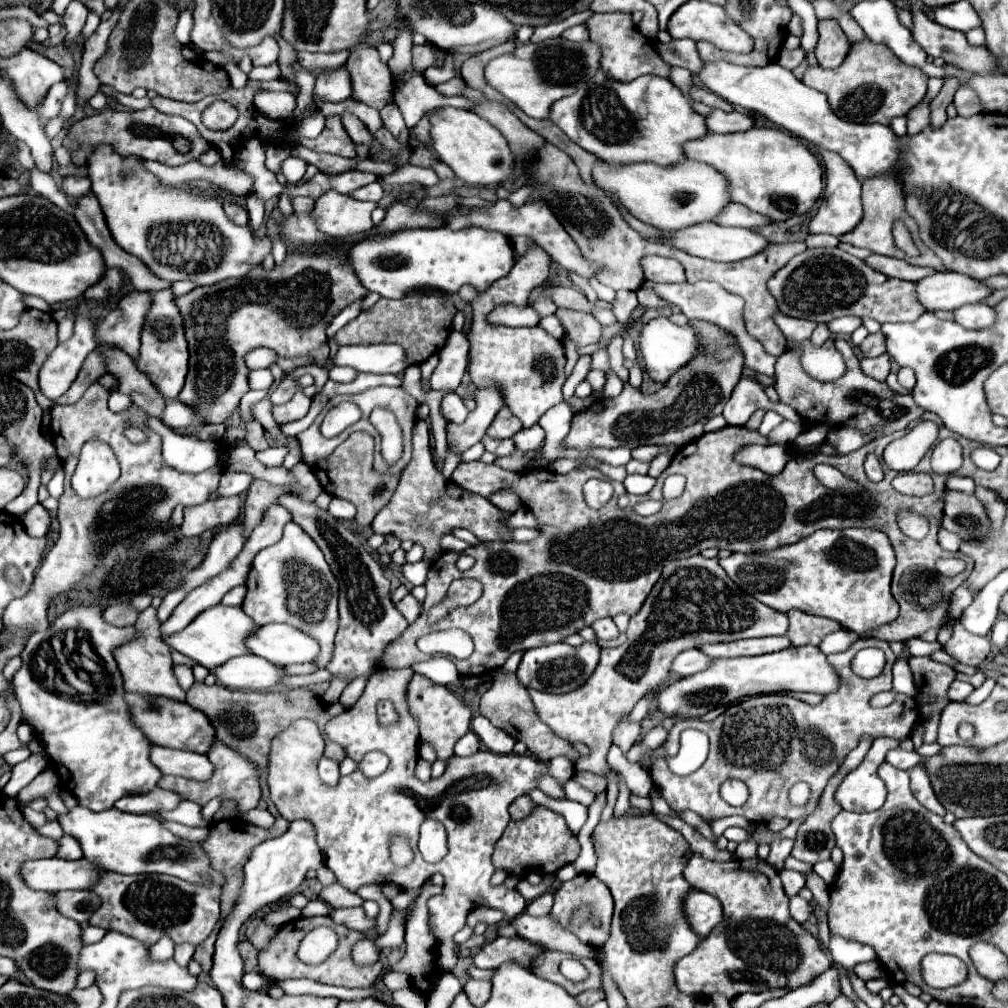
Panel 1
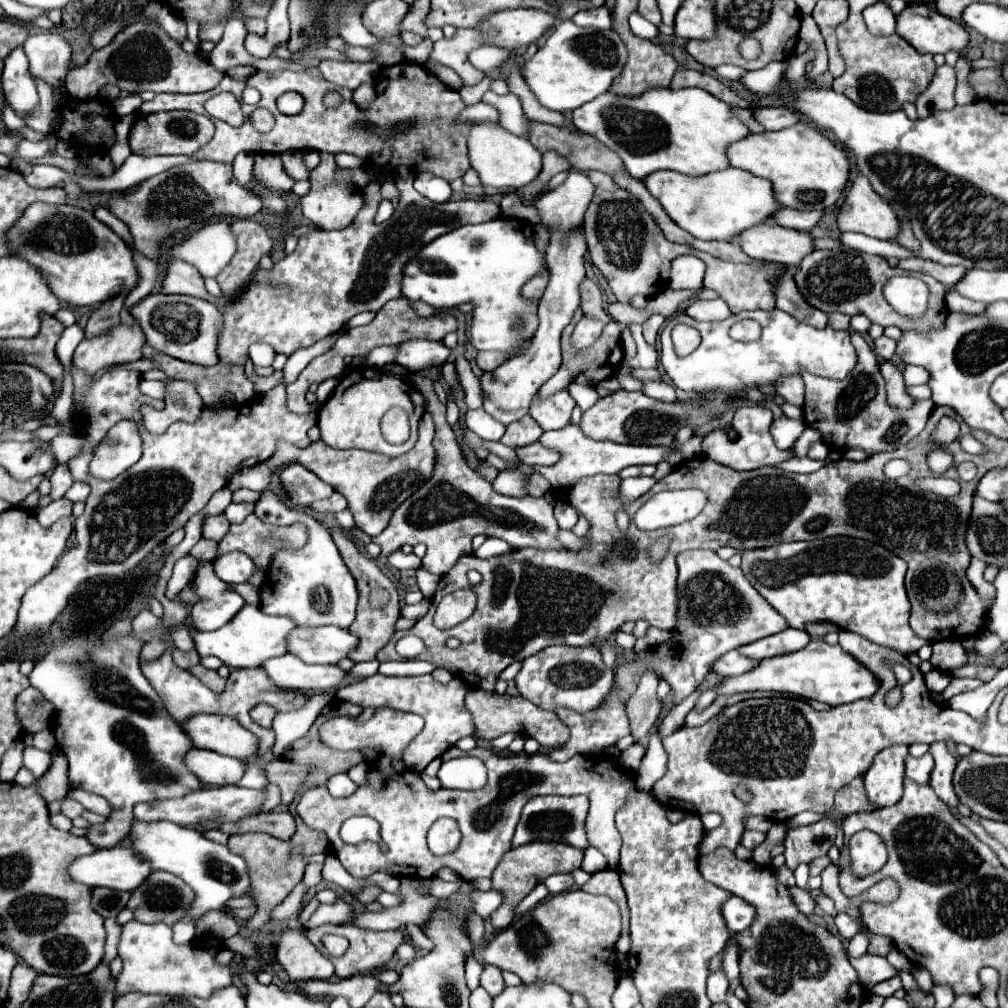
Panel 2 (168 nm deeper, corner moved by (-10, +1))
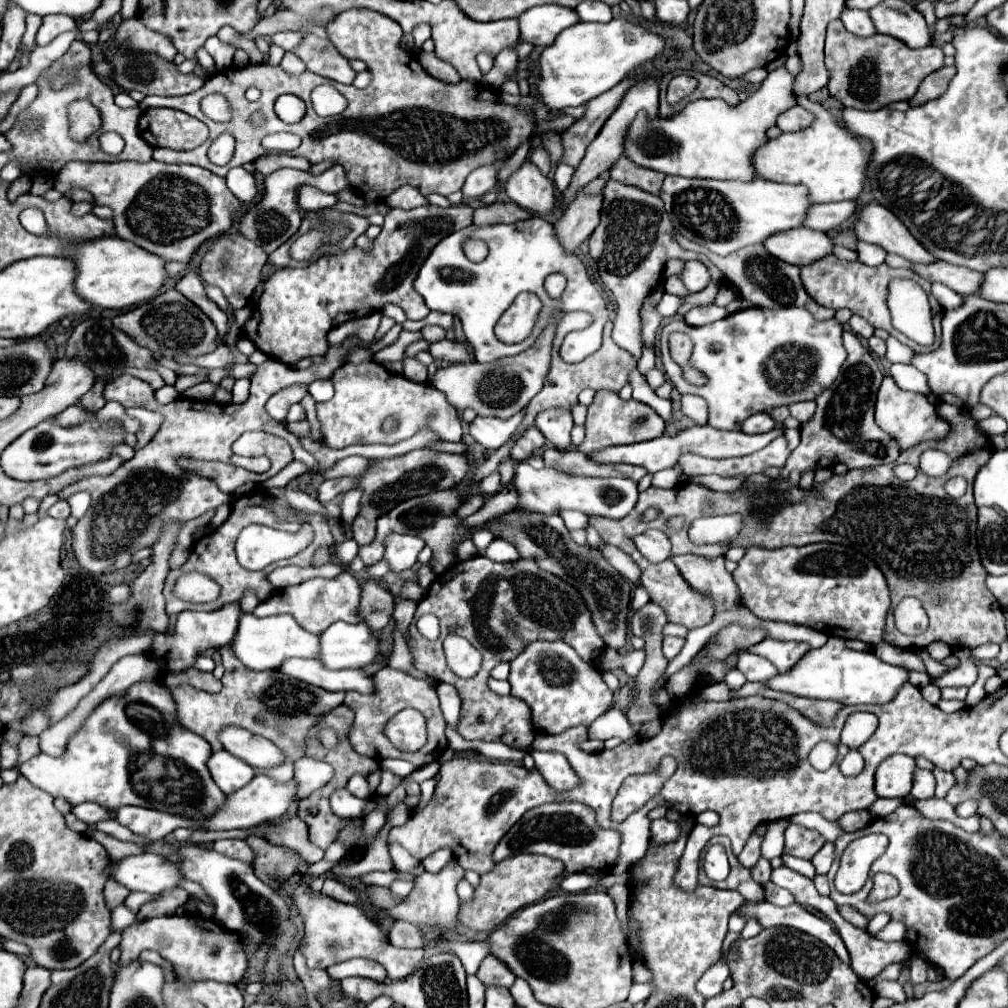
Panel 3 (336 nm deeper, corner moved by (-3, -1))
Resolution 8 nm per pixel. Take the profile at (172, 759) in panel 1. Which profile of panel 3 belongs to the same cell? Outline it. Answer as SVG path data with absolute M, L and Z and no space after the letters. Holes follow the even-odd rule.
M213 751L207 761L207 767L213 781L225 795L241 789L255 775L255 769L251 765L245 765L245 761L233 757L227 751Z

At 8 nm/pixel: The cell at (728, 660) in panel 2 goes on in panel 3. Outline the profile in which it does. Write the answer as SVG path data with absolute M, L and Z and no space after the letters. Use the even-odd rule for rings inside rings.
M741 651L737 655L735 669L739 669L747 677L747 681L767 681L777 675L777 669L773 663L769 663L767 659L759 655L747 653L747 651Z

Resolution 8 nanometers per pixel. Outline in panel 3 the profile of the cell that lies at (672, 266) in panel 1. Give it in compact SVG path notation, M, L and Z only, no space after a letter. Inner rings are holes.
M685 261L685 267L679 273L679 277L681 277L683 285L693 293L701 291L709 285L709 271L701 261Z

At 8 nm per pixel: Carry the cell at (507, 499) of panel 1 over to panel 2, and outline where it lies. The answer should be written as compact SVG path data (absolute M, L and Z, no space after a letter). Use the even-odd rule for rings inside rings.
M506 469L500 471L498 477L492 481L492 489L502 495L512 495L512 497L524 497L524 483L526 483L526 473L518 469Z

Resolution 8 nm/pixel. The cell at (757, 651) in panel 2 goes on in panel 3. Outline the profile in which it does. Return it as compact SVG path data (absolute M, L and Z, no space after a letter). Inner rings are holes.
M765 637L761 643L751 647L749 653L757 653L757 655L773 661L773 665L779 669L779 673L785 673L807 653L807 649L809 649L807 643Z

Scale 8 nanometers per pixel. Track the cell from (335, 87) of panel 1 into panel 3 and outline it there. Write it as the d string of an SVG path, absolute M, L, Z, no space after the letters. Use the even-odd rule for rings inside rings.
M309 35L305 41L319 41L319 43L301 45L293 53L301 57L301 61L307 65L311 73L317 73L321 77L345 85L353 83L357 73L349 67L349 61L331 43L323 43L323 39L319 39L317 35Z

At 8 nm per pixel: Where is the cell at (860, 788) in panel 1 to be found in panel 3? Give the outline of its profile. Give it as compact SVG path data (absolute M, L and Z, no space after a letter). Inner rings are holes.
M891 755L875 771L877 797L905 797L911 791L915 761L909 755Z

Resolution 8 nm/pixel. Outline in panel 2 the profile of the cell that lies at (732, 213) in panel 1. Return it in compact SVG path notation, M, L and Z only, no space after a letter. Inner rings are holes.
M784 209L780 211L780 215L776 215L776 219L772 219L778 225L784 227L792 227L792 229L800 229L800 231L810 231L824 215L822 211L798 211L798 209Z

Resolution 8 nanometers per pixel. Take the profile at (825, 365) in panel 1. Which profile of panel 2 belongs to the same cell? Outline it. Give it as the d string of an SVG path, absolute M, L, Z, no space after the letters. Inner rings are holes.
M772 309L772 311L742 311L738 315L730 315L728 319L720 321L720 323L698 323L694 319L690 319L686 313L678 313L676 317L668 319L664 331L660 333L660 345L662 345L662 365L666 369L666 373L670 375L670 379L674 381L676 387L684 389L684 391L694 391L694 393L734 393L734 395L742 395L746 389L752 387L762 387L762 385L776 385L782 377L786 375L800 375L802 371L810 371L812 375L818 377L826 377L826 379L844 379L852 367L856 365L856 351L850 343L850 333L848 331L836 331L832 327L824 327L824 329L816 329L804 321L794 319L792 315L780 311L780 309ZM742 319L754 319L762 325L762 337L754 343L740 343L734 341L728 335L728 329L732 327L732 323L742 321ZM676 323L686 323L694 329L700 331L702 335L702 343L700 347L690 355L690 357L678 357L674 353L674 345L670 339L670 331Z

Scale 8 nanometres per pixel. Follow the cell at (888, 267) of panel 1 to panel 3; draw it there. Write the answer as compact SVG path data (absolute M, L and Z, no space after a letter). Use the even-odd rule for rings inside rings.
M935 261L929 265L913 265L913 271L929 281L939 281L947 287L951 287L959 295L973 295L979 289L979 283L983 279L983 273L971 271L967 267L951 265L945 261Z

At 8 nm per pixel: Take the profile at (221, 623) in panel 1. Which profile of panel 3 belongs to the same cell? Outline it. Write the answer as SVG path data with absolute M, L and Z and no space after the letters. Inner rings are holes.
M243 613L239 617L239 629L231 641L233 655L253 671L263 671L263 669L277 669L285 659L291 657L309 657L317 659L319 657L319 637L305 631L299 627L299 623L291 615L273 615L273 617L255 617Z

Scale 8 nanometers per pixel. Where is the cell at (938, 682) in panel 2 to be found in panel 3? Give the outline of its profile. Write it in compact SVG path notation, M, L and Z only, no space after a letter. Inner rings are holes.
M962 647L954 651L954 654L959 658L960 663L957 669L951 669L949 673L933 679L933 685L937 685L939 689L945 689L945 687L959 687L959 685L967 685L971 687L977 679L977 667L971 657L971 648Z

